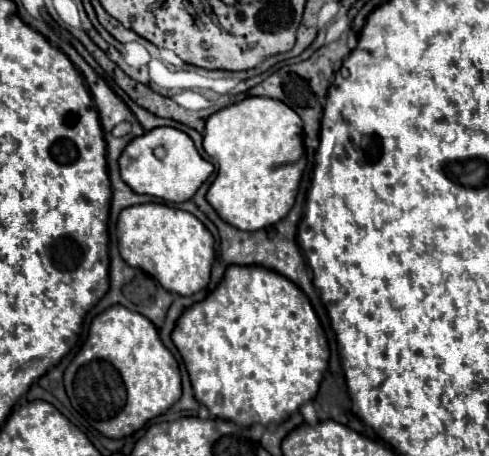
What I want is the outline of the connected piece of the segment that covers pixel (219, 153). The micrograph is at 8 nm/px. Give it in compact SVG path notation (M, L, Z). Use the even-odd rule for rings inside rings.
M245 97L213 113L205 127L203 149L219 163L219 173L209 189L209 205L223 221L243 231L257 231L289 213L305 169L305 149L303 123L283 101Z

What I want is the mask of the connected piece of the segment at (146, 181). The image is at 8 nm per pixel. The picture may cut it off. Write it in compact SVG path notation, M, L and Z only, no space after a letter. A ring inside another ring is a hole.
M155 127L143 133L141 137L129 141L121 153L119 167L121 167L121 179L135 193L145 193L163 199L167 203L183 203L191 199L193 193L203 185L203 181L213 173L213 165L199 155L193 139L175 127ZM157 147L165 149L163 159L155 157L153 151Z

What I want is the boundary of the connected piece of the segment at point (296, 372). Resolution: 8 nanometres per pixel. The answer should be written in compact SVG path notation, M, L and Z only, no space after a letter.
M229 265L221 283L219 283L219 287L213 293L209 293L205 297L205 301L199 301L199 303L195 303L195 305L191 305L189 309L183 311L183 315L177 319L177 325L171 333L171 339L173 339L177 351L181 353L183 361L185 361L185 367L189 371L189 379L191 379L193 391L195 391L195 399L199 403L207 405L207 409L211 411L213 417L221 417L221 419L227 419L227 421L237 421L237 425L253 425L253 423L271 425L271 423L279 423L279 421L287 419L291 413L295 413L301 407L301 403L307 403L317 395L319 383L323 379L323 373L325 373L327 361L329 361L329 349L327 349L327 339L323 325L321 325L319 315L311 307L307 295L293 281L283 277L281 273L271 271L267 267L261 267L261 265Z

